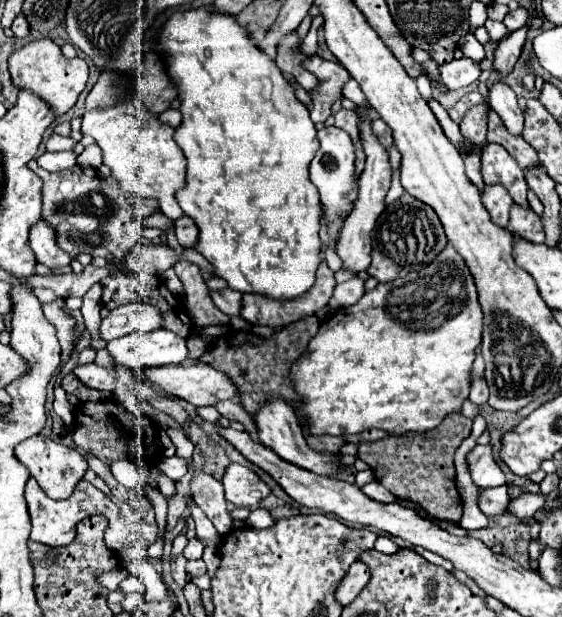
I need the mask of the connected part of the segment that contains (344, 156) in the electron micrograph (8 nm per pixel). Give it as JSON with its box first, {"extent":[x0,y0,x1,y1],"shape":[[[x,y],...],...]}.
{"extent":[310,127,358,237],"shape":[[[338,127],[320,129],[318,141],[320,141],[320,149],[310,163],[310,181],[320,191],[320,201],[326,207],[330,235],[336,237],[336,233],[340,233],[340,229],[342,229],[342,223],[344,223],[342,219],[352,211],[352,205],[354,205],[356,193],[358,193],[358,183],[354,179],[354,145],[352,145],[350,135]]]}

